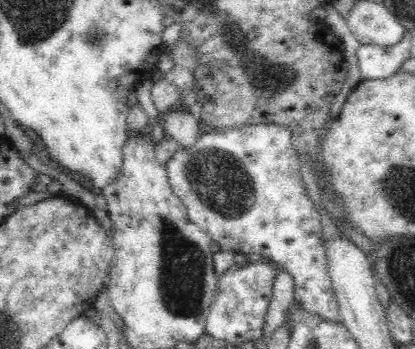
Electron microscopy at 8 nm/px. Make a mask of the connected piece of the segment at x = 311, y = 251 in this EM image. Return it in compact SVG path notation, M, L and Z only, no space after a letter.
M256 123L254 125L244 125L242 127L230 127L230 129L212 129L202 132L196 139L192 147L186 150L178 149L172 153L169 161L165 164L168 174L168 181L174 195L180 197L184 208L188 211L191 223L194 223L200 230L206 233L212 241L218 242L221 249L229 251L232 254L258 254L263 256L264 260L272 262L278 266L281 272L288 272L294 279L294 299L296 303L311 314L318 314L325 320L332 322L342 322L339 312L339 305L335 298L335 293L327 271L327 258L322 246L323 229L321 217L310 196L304 188L304 183L300 176L299 153L290 141L291 133L287 125L278 125L277 123Z

